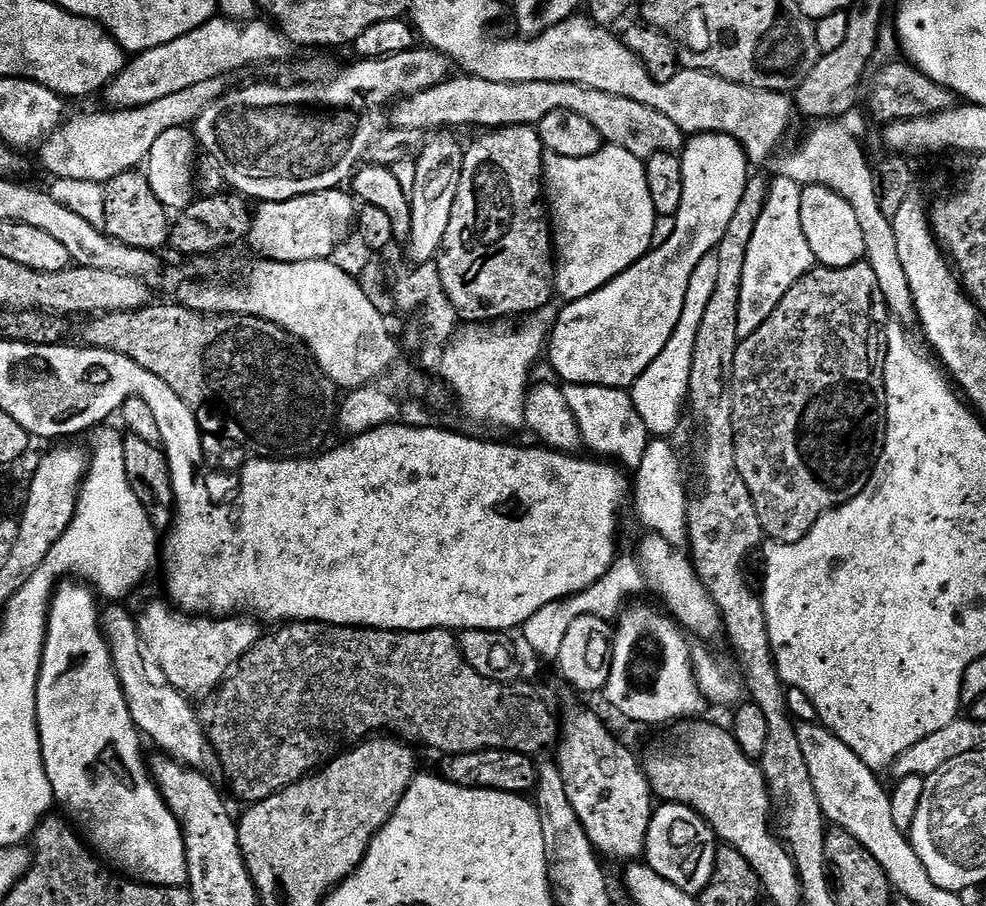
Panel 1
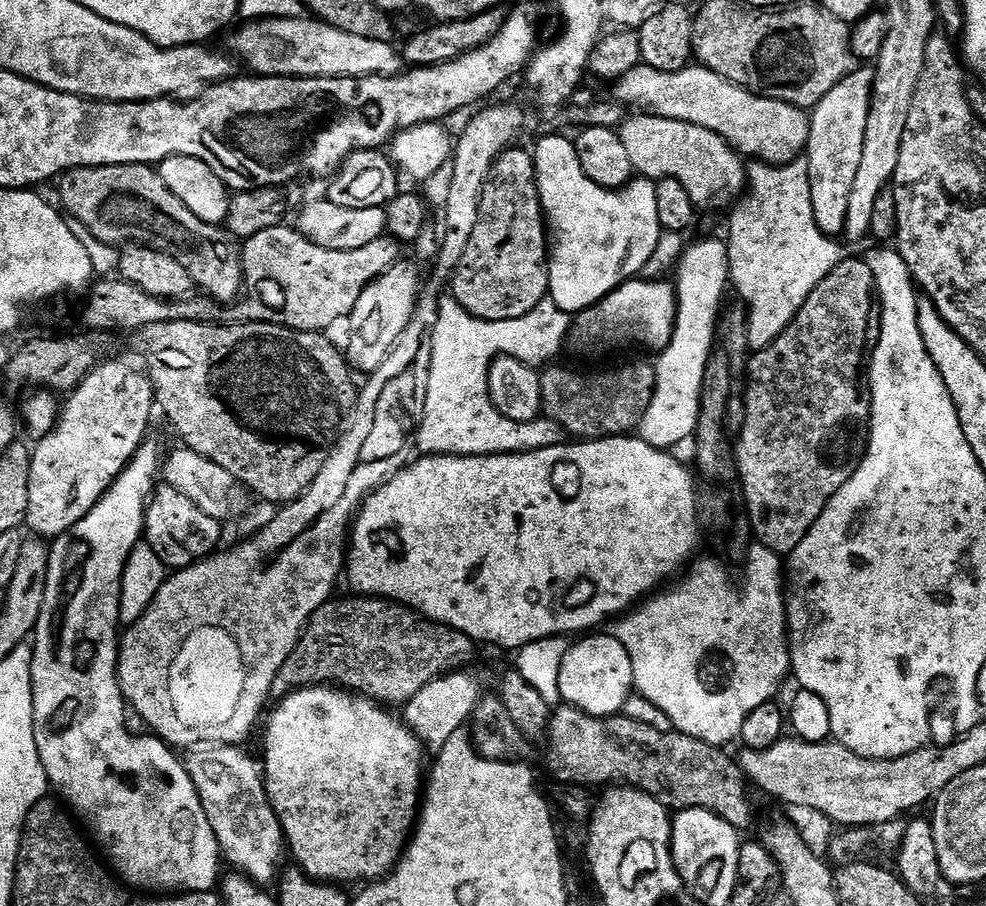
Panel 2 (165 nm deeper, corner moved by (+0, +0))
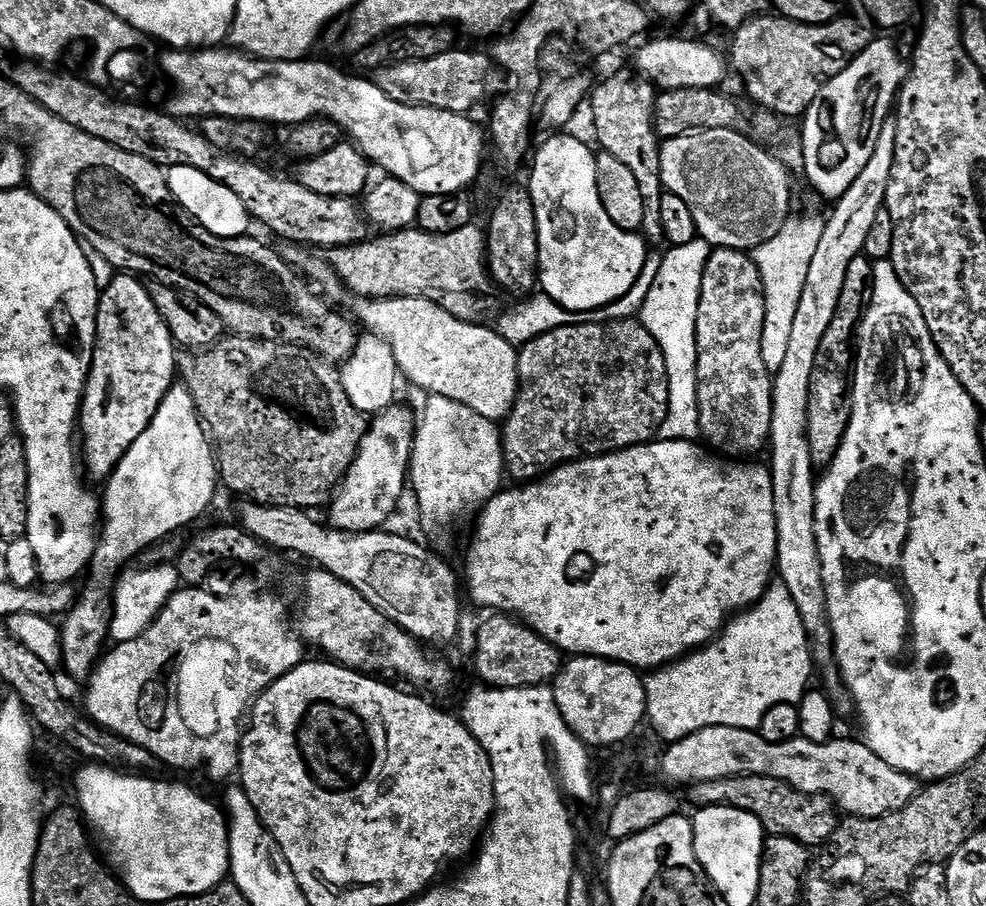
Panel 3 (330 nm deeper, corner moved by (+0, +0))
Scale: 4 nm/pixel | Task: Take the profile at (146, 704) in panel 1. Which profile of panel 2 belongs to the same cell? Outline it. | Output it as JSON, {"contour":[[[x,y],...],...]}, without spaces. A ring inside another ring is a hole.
{"contour":[[[204,746],[199,750],[193,751],[191,753],[192,757],[187,757],[186,767],[188,769],[188,773],[190,774],[190,778],[194,782],[194,786],[198,790],[198,798],[202,802],[202,806],[206,810],[206,818],[210,818],[210,826],[214,830],[214,834],[216,835],[216,840],[220,843],[220,851],[222,853],[223,859],[225,861],[228,860],[232,864],[237,864],[239,871],[250,877],[254,883],[259,884],[261,886],[268,886],[268,883],[275,881],[277,877],[281,875],[282,867],[280,868],[280,863],[283,862],[284,856],[286,860],[286,841],[284,838],[284,828],[280,824],[280,819],[276,816],[276,812],[272,809],[272,804],[268,801],[268,791],[266,790],[266,786],[264,785],[264,773],[262,771],[262,764],[259,759],[256,760],[252,756],[247,756],[244,753],[245,749],[240,746]]]}

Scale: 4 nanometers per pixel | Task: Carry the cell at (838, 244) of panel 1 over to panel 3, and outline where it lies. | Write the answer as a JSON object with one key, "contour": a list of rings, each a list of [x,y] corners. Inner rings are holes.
{"contour":[[[873,39],[872,45],[858,58],[850,62],[842,74],[838,74],[814,98],[802,117],[804,123],[803,175],[808,175],[812,188],[829,202],[840,199],[850,186],[854,186],[858,174],[870,162],[874,146],[882,134],[882,126],[893,115],[894,105],[906,79],[906,60],[888,40]]]}

